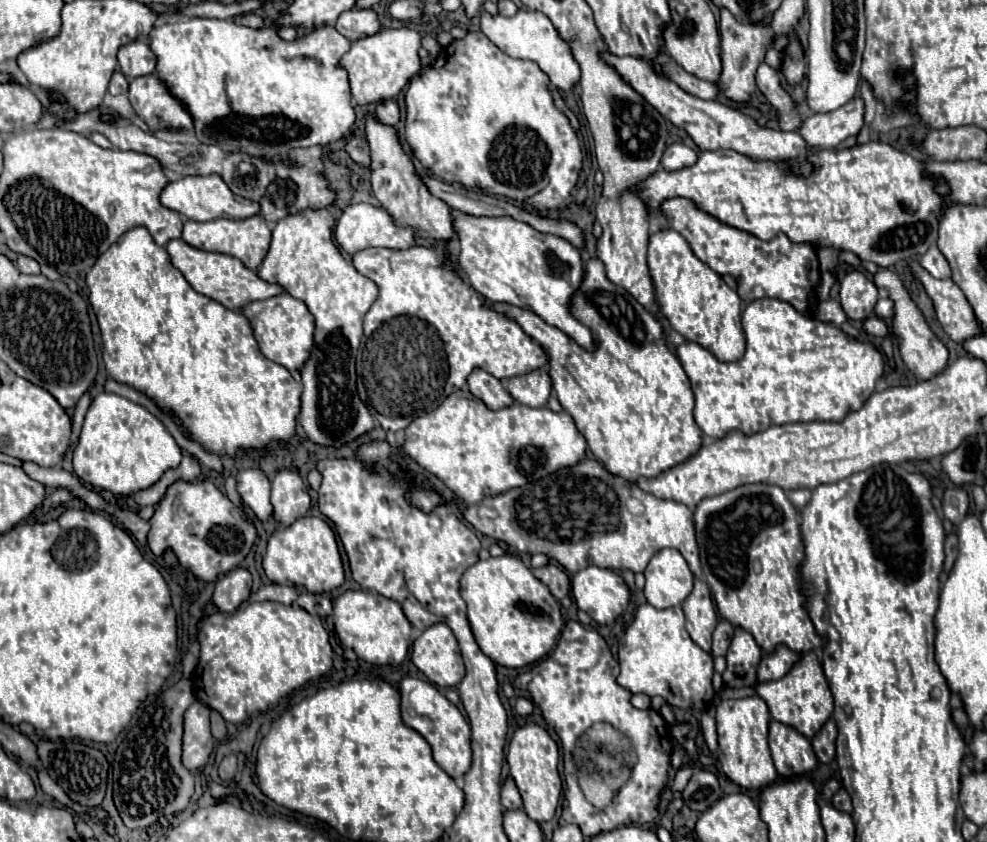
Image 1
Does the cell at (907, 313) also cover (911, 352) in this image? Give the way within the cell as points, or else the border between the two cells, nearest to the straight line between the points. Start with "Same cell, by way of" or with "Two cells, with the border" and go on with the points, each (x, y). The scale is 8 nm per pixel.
Same cell, by way of (907, 334)

